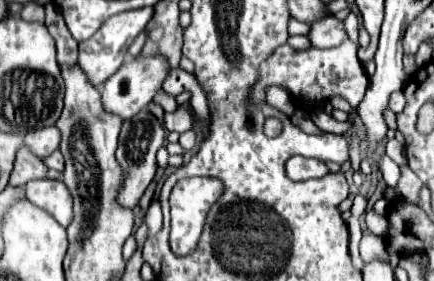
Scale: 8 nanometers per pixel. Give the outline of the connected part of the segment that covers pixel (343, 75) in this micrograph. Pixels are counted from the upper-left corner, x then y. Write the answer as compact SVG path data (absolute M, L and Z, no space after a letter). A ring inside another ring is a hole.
M346 40L338 48L330 48L330 50L310 48L304 52L298 52L298 50L290 48L288 44L284 44L284 46L278 46L260 64L258 82L250 88L250 102L256 106L266 102L266 90L270 86L280 86L286 92L290 92L292 98L306 112L312 112L312 110L324 106L332 96L340 96L340 98L348 100L348 104L352 108L356 108L366 94L368 74L356 56L356 44L352 40Z

